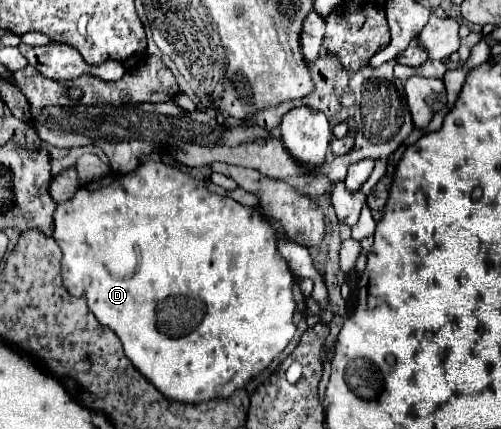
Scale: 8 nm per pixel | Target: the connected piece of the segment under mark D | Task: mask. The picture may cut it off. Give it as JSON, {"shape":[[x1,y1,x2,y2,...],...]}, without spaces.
{"shape":[[148,161,136,171,122,177,102,177,96,183,82,185,76,195,56,207,54,213,54,241,58,241,64,259,62,259,62,279,70,295,84,297,88,309,98,317,98,321,110,327,122,341,126,357,138,365,138,371,166,397,180,403,202,403,210,399,226,399,236,389,242,389,260,375,274,357,278,357,296,333,298,321,306,313,306,299,300,287,294,283,292,273,278,250,278,241,270,223,260,215,258,207,244,207,230,197,210,193,200,181,188,177,186,173,168,167,160,161]]}

